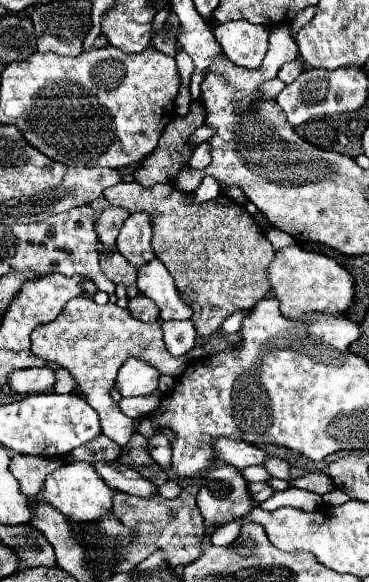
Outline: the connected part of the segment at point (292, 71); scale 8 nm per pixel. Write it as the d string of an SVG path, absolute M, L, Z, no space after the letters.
M297 59L297 61L293 61L293 63L283 65L277 77L279 77L281 81L285 81L285 83L291 83L291 81L295 81L295 79L297 79L297 75L301 75L303 71L305 71L305 65L303 65L303 61L301 61L301 59Z

